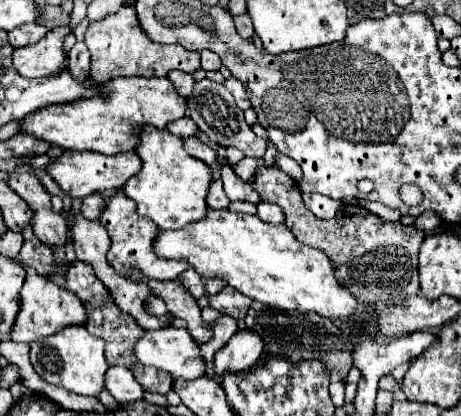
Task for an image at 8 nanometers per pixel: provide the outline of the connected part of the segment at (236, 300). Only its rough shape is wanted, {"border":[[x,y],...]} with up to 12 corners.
{"border":[[226,286],[208,298],[214,310],[242,320],[252,300]]}

